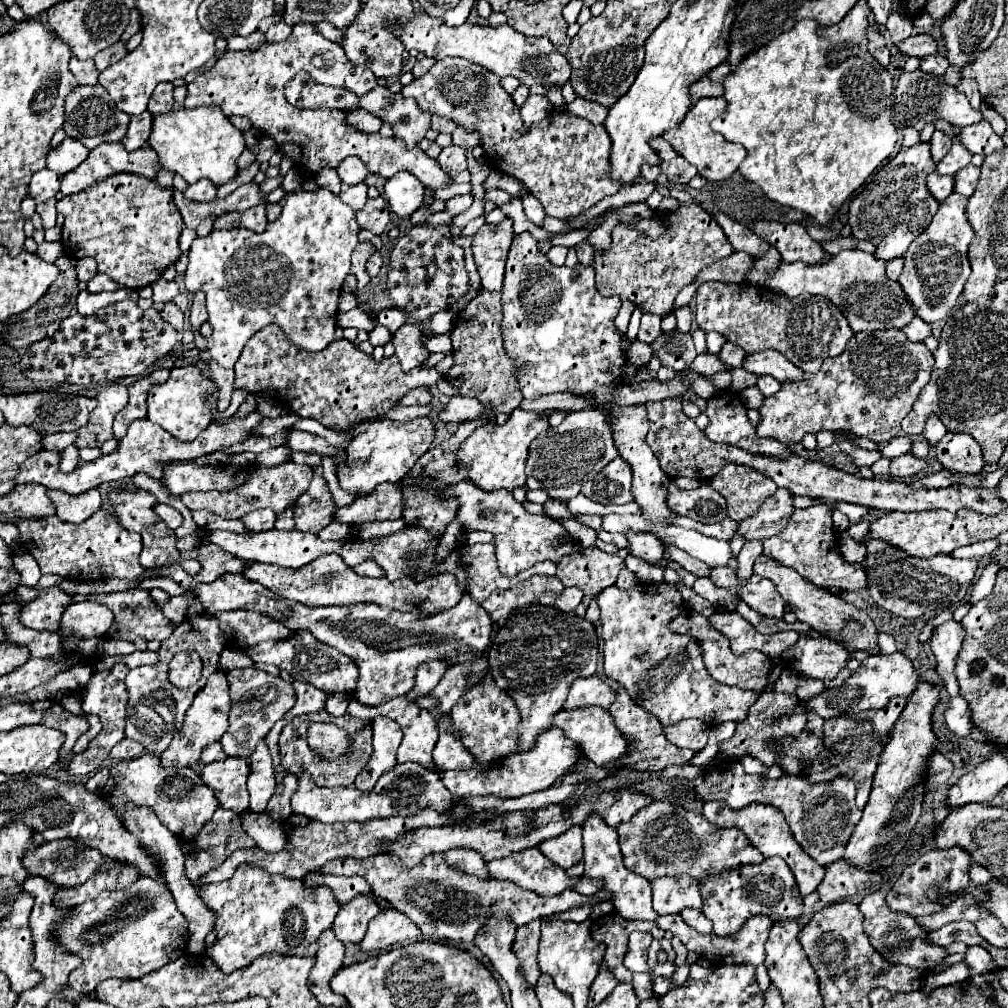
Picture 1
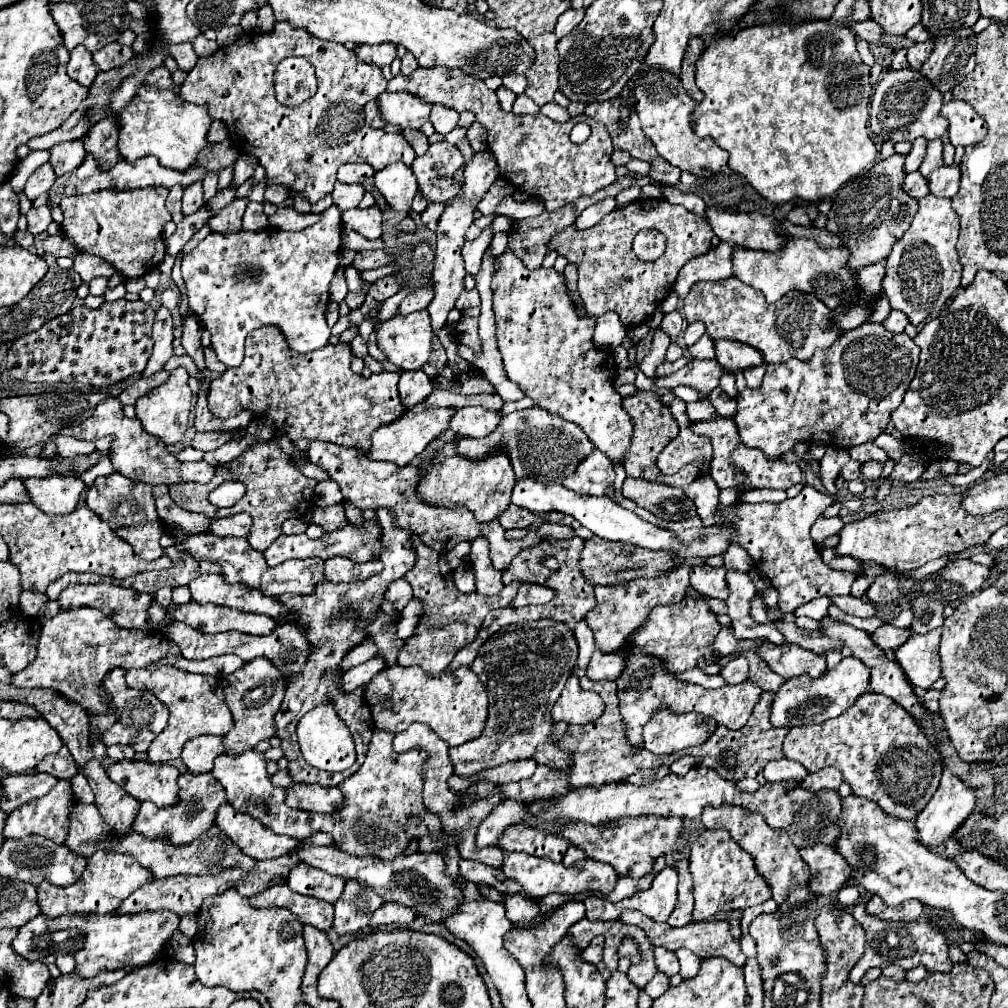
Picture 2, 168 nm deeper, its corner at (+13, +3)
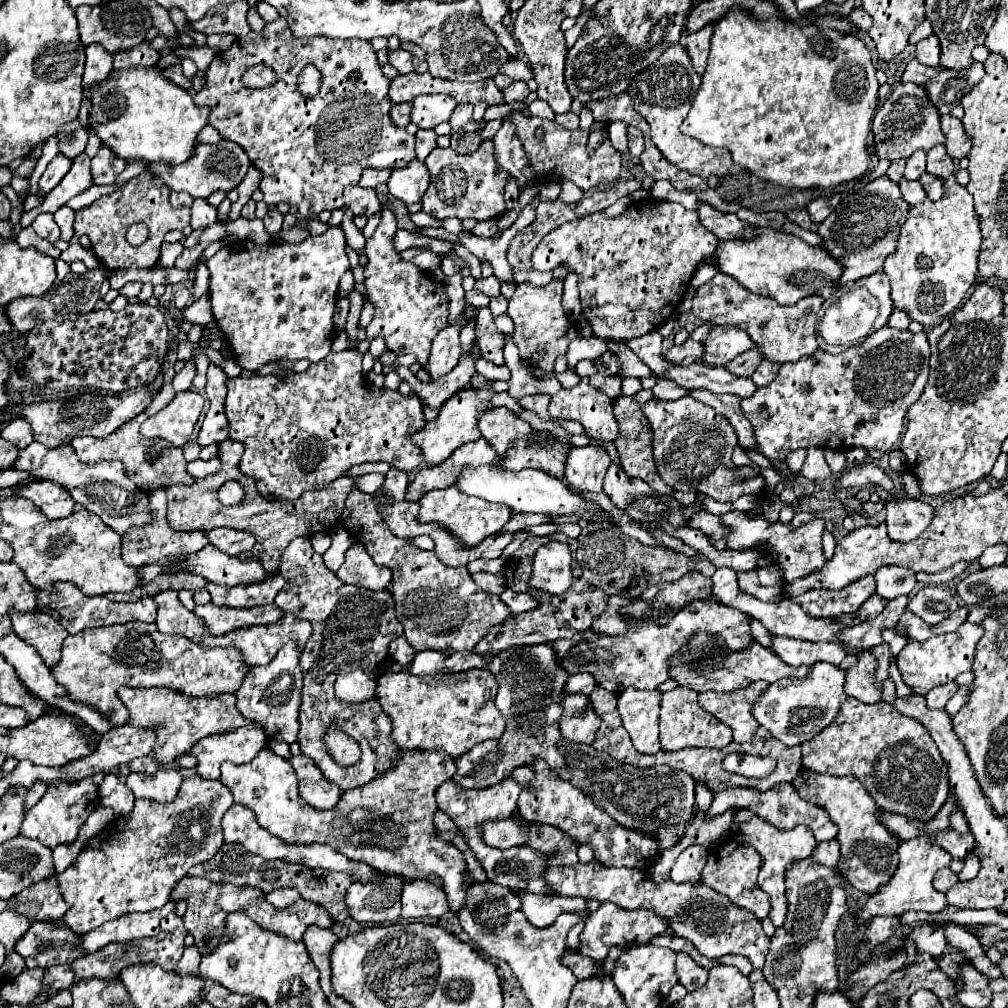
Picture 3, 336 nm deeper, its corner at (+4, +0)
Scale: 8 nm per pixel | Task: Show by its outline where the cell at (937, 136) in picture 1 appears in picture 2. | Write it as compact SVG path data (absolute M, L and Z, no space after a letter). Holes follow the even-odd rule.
M919 137L917 141L913 141L913 149L911 149L911 153L907 155L905 165L903 165L905 173L913 173L913 171L919 169L921 161L923 161L923 157L925 157L925 145L927 145L927 141L925 141L923 137Z

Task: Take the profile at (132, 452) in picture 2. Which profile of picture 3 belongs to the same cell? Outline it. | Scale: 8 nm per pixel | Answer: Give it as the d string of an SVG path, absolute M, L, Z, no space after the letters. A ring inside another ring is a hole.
M142 412L132 420L128 420L126 424L122 424L120 428L116 428L106 438L86 436L86 438L74 438L70 444L74 446L78 458L88 464L96 464L102 460L120 460L132 482L146 492L148 490L152 492L156 488L166 488L170 484L186 484L186 486L194 484L194 476L186 472L186 460L182 456L182 448L176 448L166 440L150 440L140 434L140 426L146 418L148 418L146 412Z

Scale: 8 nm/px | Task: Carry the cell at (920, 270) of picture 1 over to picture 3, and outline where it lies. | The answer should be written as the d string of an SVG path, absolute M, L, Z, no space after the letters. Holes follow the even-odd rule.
M954 176L946 180L946 190L944 198L936 202L926 198L910 208L900 230L898 248L884 262L894 306L924 326L940 324L962 304L978 270L976 258L982 236L972 196Z

